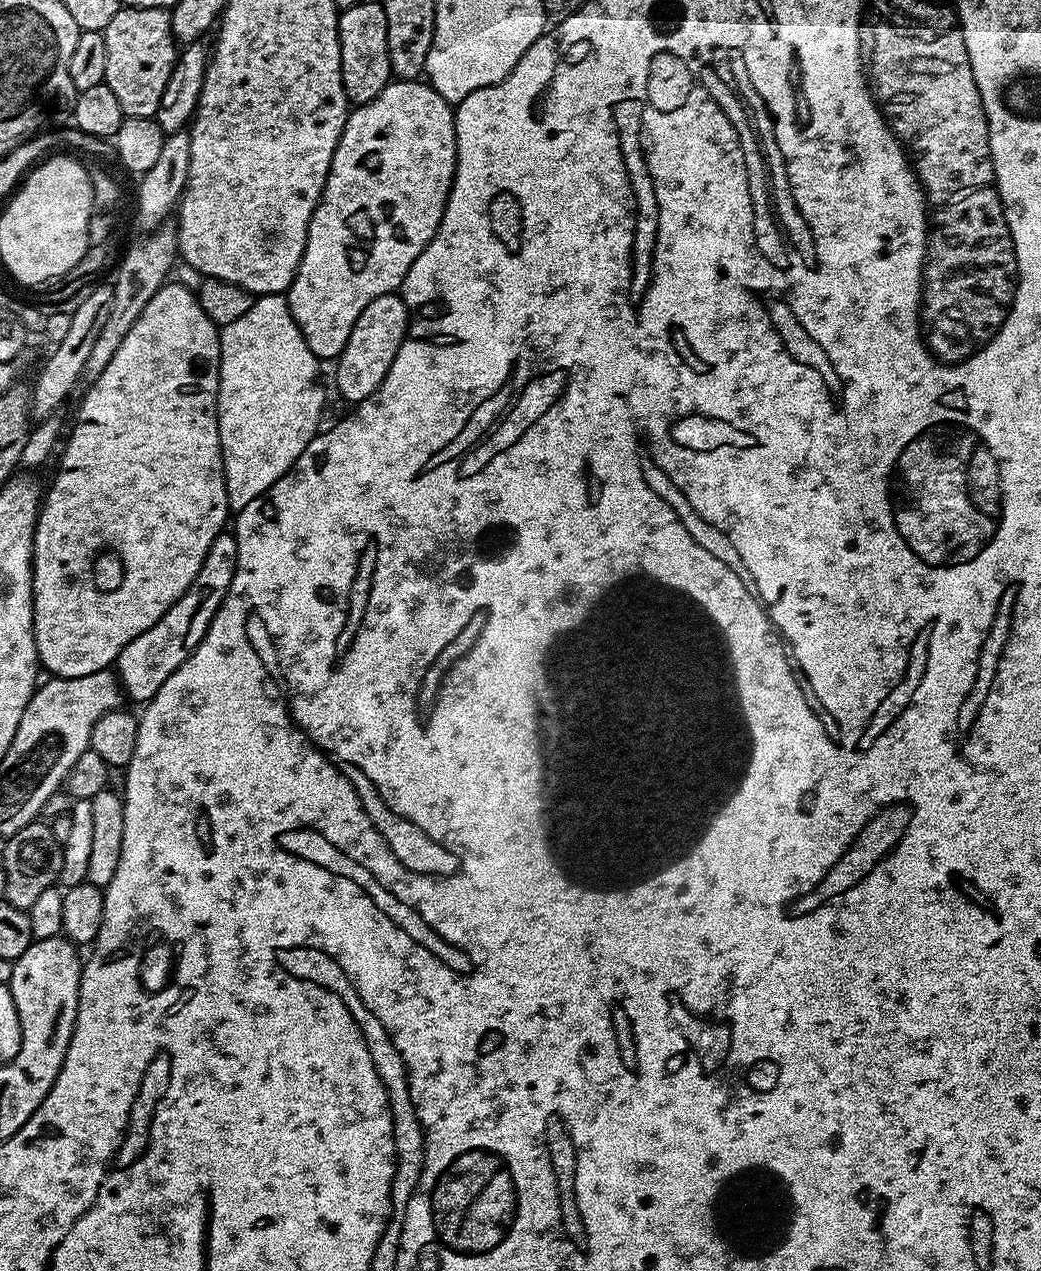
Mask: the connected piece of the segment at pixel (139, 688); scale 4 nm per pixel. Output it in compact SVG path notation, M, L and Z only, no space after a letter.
M228 530L220 532L214 538L214 542L202 562L202 570L198 570L198 574L192 585L186 590L186 594L182 594L182 598L178 602L174 602L174 606L170 606L170 610L166 610L166 614L162 614L162 618L158 618L158 622L154 622L154 626L150 626L150 630L146 630L146 634L138 634L138 638L134 638L134 642L130 642L124 647L122 654L116 659L114 671L120 681L123 695L127 699L129 696L132 700L140 700L139 702L152 700L154 694L158 694L162 682L166 682L166 678L170 678L170 674L174 674L174 670L178 670L178 666L182 666L182 662L186 662L186 658L190 658L192 651L200 645L202 638L208 633L208 627L214 614L220 609L230 590L230 582L234 582L237 562L238 542L235 535Z

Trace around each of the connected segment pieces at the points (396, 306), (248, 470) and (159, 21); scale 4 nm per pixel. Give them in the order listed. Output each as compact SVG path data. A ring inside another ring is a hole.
M396 294L374 298L374 302L358 314L358 322L354 322L354 330L350 330L350 338L334 364L336 388L346 399L359 402L380 389L394 362L394 354L398 354L398 346L402 346L408 332L409 319L408 308Z
M287 295L255 297L250 310L246 310L246 314L242 314L242 318L237 318L234 322L220 328L220 377L218 378L216 421L218 422L218 434L220 435L222 458L224 459L224 481L226 482L229 509L244 508L250 502L254 502L254 498L258 498L262 493L272 488L274 482L278 482L278 478L282 478L291 470L296 459L302 454L302 450L306 450L308 443L318 434L318 429L321 427L321 425L319 426L320 415L324 412L324 388L320 385L320 368L322 368L321 361L316 359L310 346L306 346L306 338L294 322Z
M121 7L103 31L106 42L104 83L114 90L125 117L155 117L162 102L162 90L170 82L170 70L176 64L178 41L172 34L172 17L166 8Z

